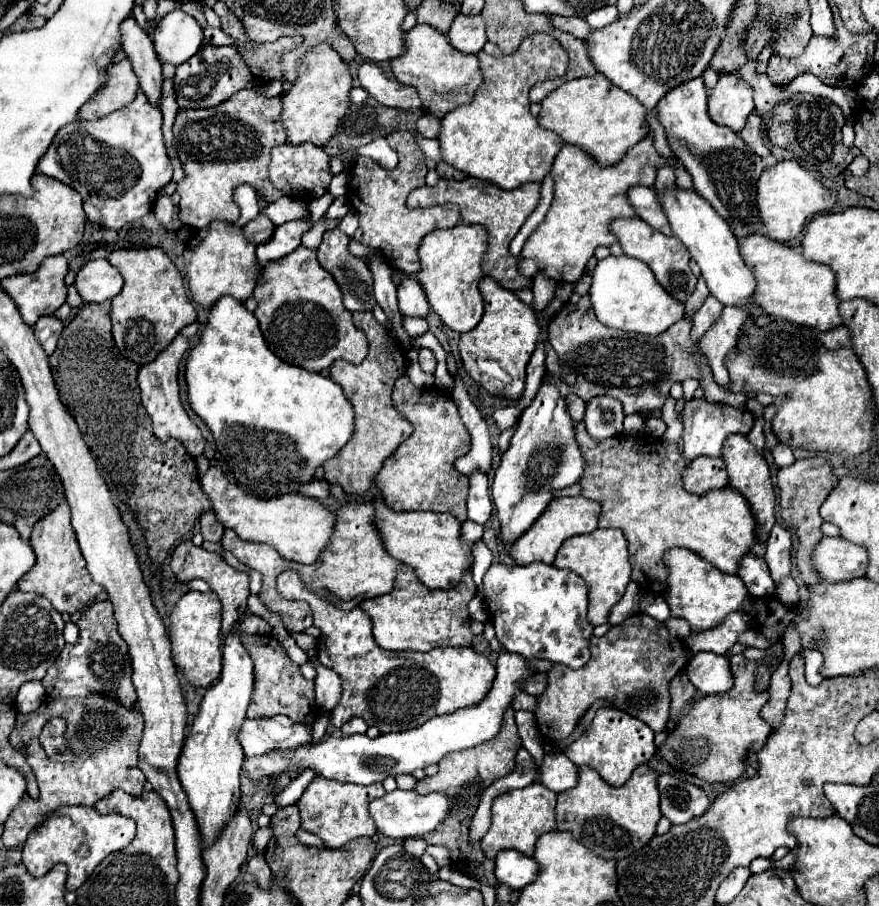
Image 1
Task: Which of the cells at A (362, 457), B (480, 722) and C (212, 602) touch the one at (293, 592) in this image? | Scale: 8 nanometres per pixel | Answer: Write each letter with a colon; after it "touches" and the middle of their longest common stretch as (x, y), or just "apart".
A: apart
B: touches (446, 713)
C: apart

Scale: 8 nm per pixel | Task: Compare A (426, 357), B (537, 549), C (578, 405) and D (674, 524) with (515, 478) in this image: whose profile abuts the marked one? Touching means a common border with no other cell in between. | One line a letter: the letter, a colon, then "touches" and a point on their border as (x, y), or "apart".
A: apart
B: touches (531, 524)
C: touches (568, 411)
D: touches (581, 452)

